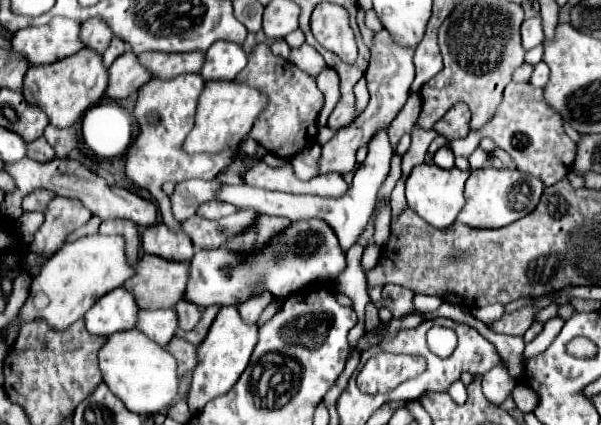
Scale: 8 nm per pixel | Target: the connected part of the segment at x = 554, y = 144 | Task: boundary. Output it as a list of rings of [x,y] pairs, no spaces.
[[[510,82],[504,90],[504,100],[496,116],[480,128],[480,132],[470,132],[464,140],[452,140],[448,148],[452,148],[456,156],[468,158],[484,136],[492,138],[498,148],[506,150],[520,172],[536,176],[546,186],[556,184],[562,176],[566,176],[566,172],[572,170],[576,144],[562,130],[562,116],[546,102],[544,90],[532,86],[530,82]]]

